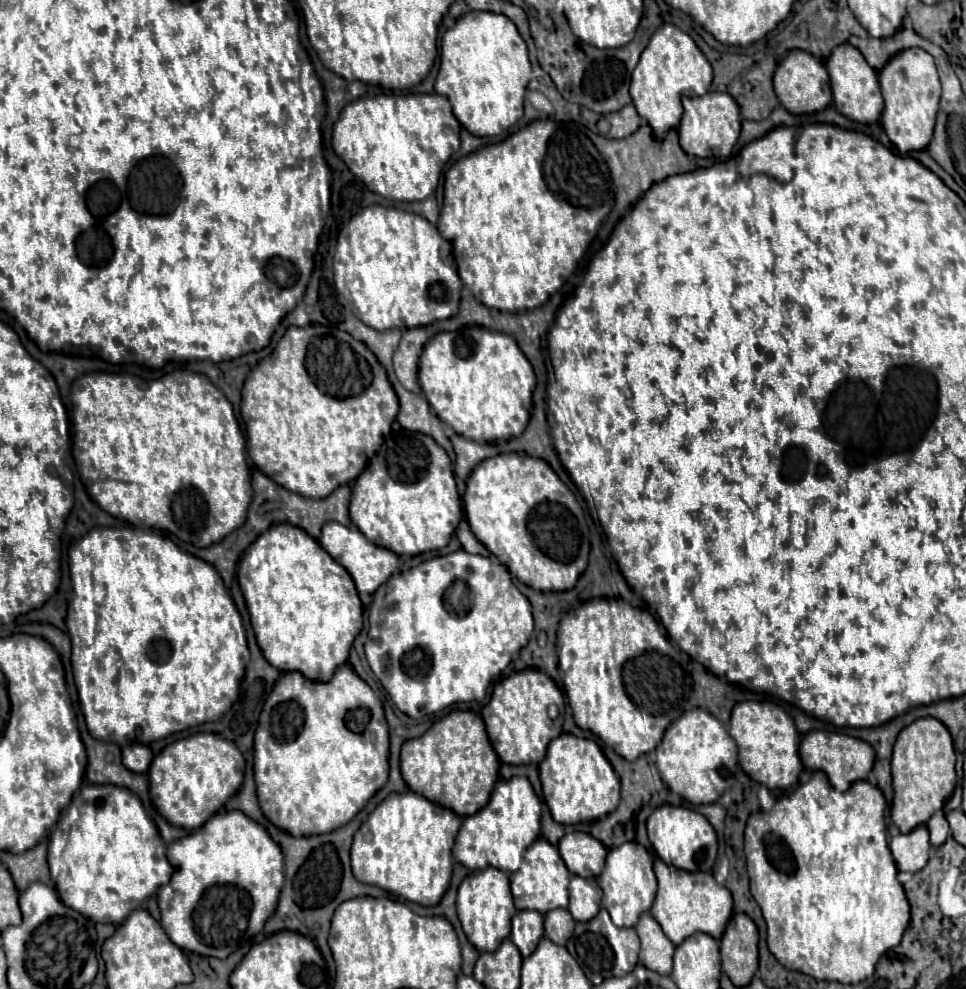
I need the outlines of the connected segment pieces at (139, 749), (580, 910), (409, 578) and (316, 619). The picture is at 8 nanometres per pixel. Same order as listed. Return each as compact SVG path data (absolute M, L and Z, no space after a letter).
M129 744L123 748L125 766L137 774L145 774L149 770L151 760L153 760L153 752L147 744Z
M571 876L567 908L577 922L587 922L601 908L599 906L599 890L595 886L591 886L587 878Z
M457 550L425 560L409 572L393 574L393 578L375 592L369 606L365 656L395 706L411 718L421 718L457 702L483 700L491 678L511 662L511 656L529 642L531 634L531 604L513 584L507 566L489 556Z
M273 524L265 530L241 556L237 580L243 590L251 624L265 658L279 668L281 674L297 670L305 678L327 682L335 668L349 658L353 638L363 628L363 604L349 572L335 562L321 544L303 528L293 524Z

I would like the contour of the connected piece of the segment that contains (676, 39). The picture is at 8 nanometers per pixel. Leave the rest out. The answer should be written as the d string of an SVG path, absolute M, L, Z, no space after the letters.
M663 24L649 40L647 48L641 54L641 60L631 76L631 98L641 114L661 138L665 130L677 128L681 120L681 98L683 96L703 96L713 80L713 68L703 52L697 48L693 38L681 32L673 24Z

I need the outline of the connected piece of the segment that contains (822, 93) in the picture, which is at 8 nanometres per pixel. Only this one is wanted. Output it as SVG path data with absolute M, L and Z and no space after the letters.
M805 50L787 52L787 56L779 62L779 66L775 70L773 84L775 84L775 94L777 94L779 102L793 114L819 112L831 104L829 74L825 70L825 64Z

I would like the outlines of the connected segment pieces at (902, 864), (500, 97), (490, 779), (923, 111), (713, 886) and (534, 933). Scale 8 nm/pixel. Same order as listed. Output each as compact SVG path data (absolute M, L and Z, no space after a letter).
M917 826L907 834L897 834L891 838L889 848L899 870L917 872L929 860L929 852L931 852L929 830L925 826Z
M471 10L457 18L455 26L441 38L441 66L435 92L449 98L455 118L475 136L499 136L523 116L529 78L527 44L505 14Z
M453 710L423 736L403 744L401 774L413 792L425 794L425 798L439 806L449 806L455 814L469 816L489 800L493 784L499 778L499 758L487 738L481 716L469 710Z
M907 48L895 54L879 70L879 84L885 100L881 112L881 124L889 140L897 146L901 154L913 150L925 150L933 136L933 126L935 126L935 116L941 96L941 82L937 76L933 56L923 48Z
M655 858L653 870L659 880L659 888L657 888L655 902L651 906L651 916L659 922L665 936L675 946L695 932L707 932L719 940L723 936L727 920L733 914L731 892L725 886L717 884L715 878L707 872L687 872L687 870L669 866L659 858Z
M519 910L513 916L513 928L511 928L511 940L519 948L521 956L533 954L537 948L537 942L543 936L543 916L535 910Z

